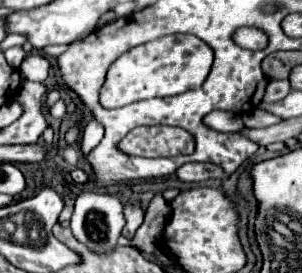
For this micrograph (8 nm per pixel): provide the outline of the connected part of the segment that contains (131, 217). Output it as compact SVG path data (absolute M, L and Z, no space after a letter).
M127 204L125 206L125 228L123 228L122 235L127 240L133 240L137 228L143 223L143 210L139 208L139 204Z

